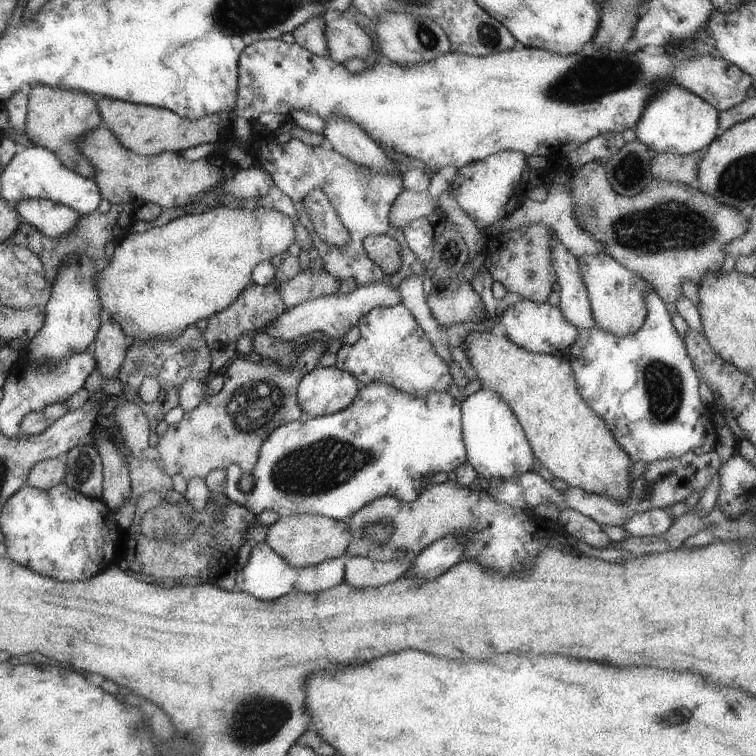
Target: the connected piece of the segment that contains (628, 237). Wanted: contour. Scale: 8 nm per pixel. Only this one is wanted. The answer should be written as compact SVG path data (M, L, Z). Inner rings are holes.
M588 164L580 170L580 174L570 180L570 194L574 198L574 220L579 228L588 232L596 242L600 242L612 259L622 264L631 272L639 273L644 281L650 282L660 299L668 303L676 303L684 297L682 280L690 280L696 285L703 282L708 272L719 274L727 256L728 244L732 240L744 236L750 225L748 218L744 217L734 208L726 204L719 204L714 197L702 193L700 190L678 182L653 179L642 192L635 196L620 195L615 192L607 180L606 170L602 164Z

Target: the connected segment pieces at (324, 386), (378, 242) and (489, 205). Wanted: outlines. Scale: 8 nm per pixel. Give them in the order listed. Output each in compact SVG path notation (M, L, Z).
M336 366L317 367L298 387L299 404L311 417L333 414L355 403L359 388L352 372Z
M368 234L363 240L368 256L374 260L384 272L392 274L400 268L401 250L398 242L388 234Z
M504 150L458 169L456 178L449 186L451 194L455 196L460 209L470 217L482 234L500 223L500 220L512 215L520 200L525 197L528 182L524 181L526 179L522 178L522 174L528 170L526 157L526 154L516 150Z

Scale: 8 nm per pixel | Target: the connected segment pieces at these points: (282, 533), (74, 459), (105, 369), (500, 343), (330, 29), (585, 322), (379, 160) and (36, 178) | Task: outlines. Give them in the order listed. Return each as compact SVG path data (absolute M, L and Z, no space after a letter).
M300 514L279 517L268 527L264 542L270 545L280 557L295 568L323 563L324 560L342 557L351 543L351 528L348 520L332 520L316 514Z
M81 444L66 457L69 462L67 484L86 496L104 499L105 466L99 448Z
M107 318L99 334L99 339L95 343L98 348L98 360L100 360L99 372L108 380L120 379L120 372L128 359L128 350L134 341L126 336L120 324Z
M470 332L464 338L464 346L466 358L470 360L477 380L482 384L481 388L494 388L515 410L534 450L535 458L542 463L542 467L570 487L580 488L590 494L608 496L612 500L628 500L628 496L632 496L632 484L635 480L631 478L631 471L635 461L616 441L607 421L588 404L579 388L579 378L576 377L575 370L563 357L528 352L510 338L494 336L490 332Z
M342 14L331 15L326 21L326 41L328 42L328 54L336 64L345 64L354 58L368 58L374 53L374 42L368 34L360 28L356 22L350 22L348 17Z
M557 237L552 240L552 264L556 270L556 281L562 287L559 308L563 310L564 317L576 328L594 328L596 320L590 308L588 290L582 282L580 264Z
M330 116L324 124L323 136L329 145L342 156L350 158L378 172L387 172L399 167L398 163L390 160L384 150L356 122L338 116Z
M36 145L20 152L1 176L1 195L4 200L17 206L24 200L36 198L54 200L66 204L82 215L99 211L104 196L95 178L87 178L67 167L66 164L51 149Z

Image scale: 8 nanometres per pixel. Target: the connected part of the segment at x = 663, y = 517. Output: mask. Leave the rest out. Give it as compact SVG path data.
M650 508L646 512L634 514L623 528L632 537L660 536L665 534L673 525L674 518L663 509Z

